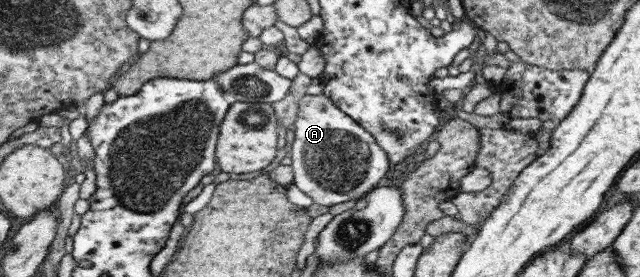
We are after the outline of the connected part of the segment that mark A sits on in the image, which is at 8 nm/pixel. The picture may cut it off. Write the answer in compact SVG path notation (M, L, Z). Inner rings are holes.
M322 93L305 94L299 98L297 117L293 126L294 140L288 152L291 160L292 183L317 205L329 208L343 202L357 201L375 189L378 181L385 177L388 170L391 170L386 153L374 142L373 136L348 115L337 109L333 102Z

